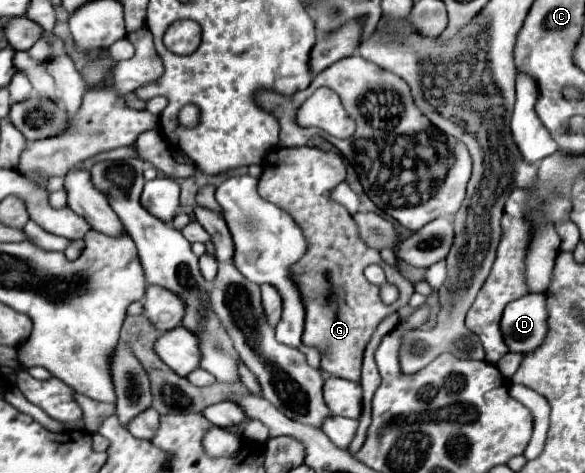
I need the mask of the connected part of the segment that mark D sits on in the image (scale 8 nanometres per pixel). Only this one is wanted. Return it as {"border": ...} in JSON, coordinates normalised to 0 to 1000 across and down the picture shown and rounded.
{"border":[[[903,622],[872,638],[858,668],[858,706],[872,744],[909,744],[937,706],[937,651],[930,622]]]}

